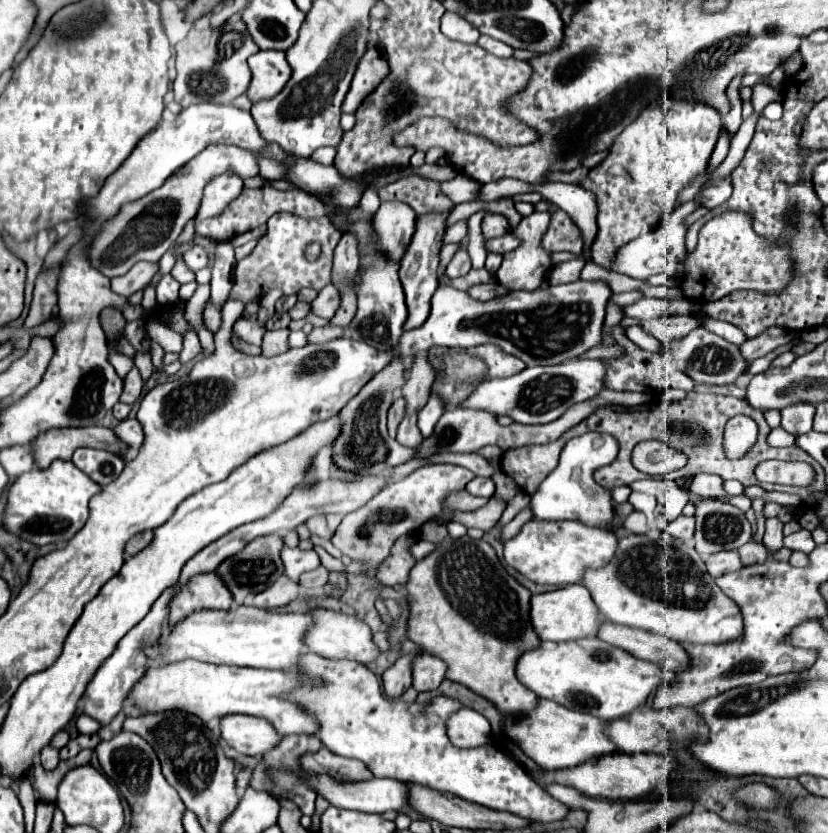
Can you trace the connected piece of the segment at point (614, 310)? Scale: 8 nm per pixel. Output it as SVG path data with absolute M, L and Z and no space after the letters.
M610 302L608 304L608 308L606 308L606 324L604 324L604 340L602 340L602 344L612 344L612 338L608 336L610 334L610 328L614 326L614 324L618 324L620 320L624 318L624 312L622 312L622 306L618 306L618 304L614 304L614 302Z

